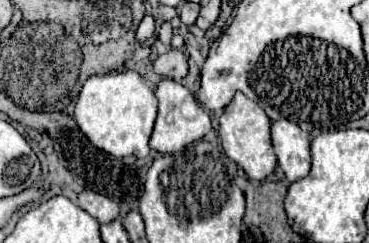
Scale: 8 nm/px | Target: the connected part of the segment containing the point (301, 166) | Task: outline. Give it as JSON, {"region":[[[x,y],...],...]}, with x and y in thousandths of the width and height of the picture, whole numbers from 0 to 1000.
{"region":[[[780,490],[737,498],[732,523],[743,630],[753,646],[753,687],[770,704],[775,737],[797,753],[840,704],[840,564]]]}

